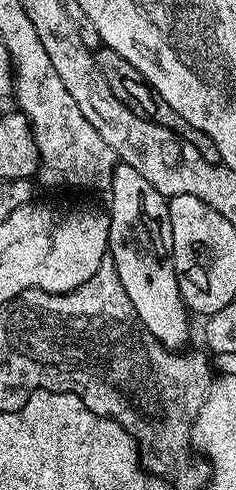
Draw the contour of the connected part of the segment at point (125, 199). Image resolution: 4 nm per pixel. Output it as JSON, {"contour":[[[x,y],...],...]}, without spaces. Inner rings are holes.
{"contour":[[[123,163],[116,166],[111,193],[112,209],[107,210],[110,219],[108,251],[114,259],[118,279],[122,279],[122,287],[126,287],[126,295],[130,295],[130,303],[134,303],[134,311],[146,331],[167,349],[183,350],[188,341],[190,310],[184,304],[174,271],[168,202],[134,171],[134,167]]]}

